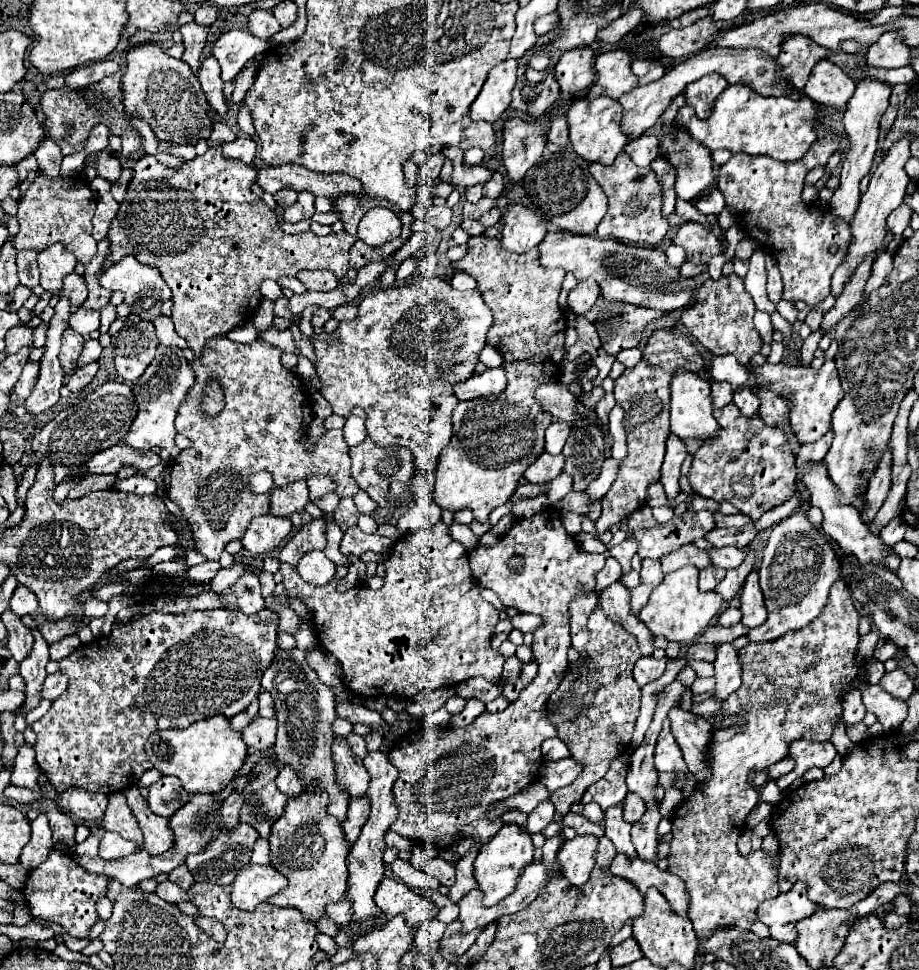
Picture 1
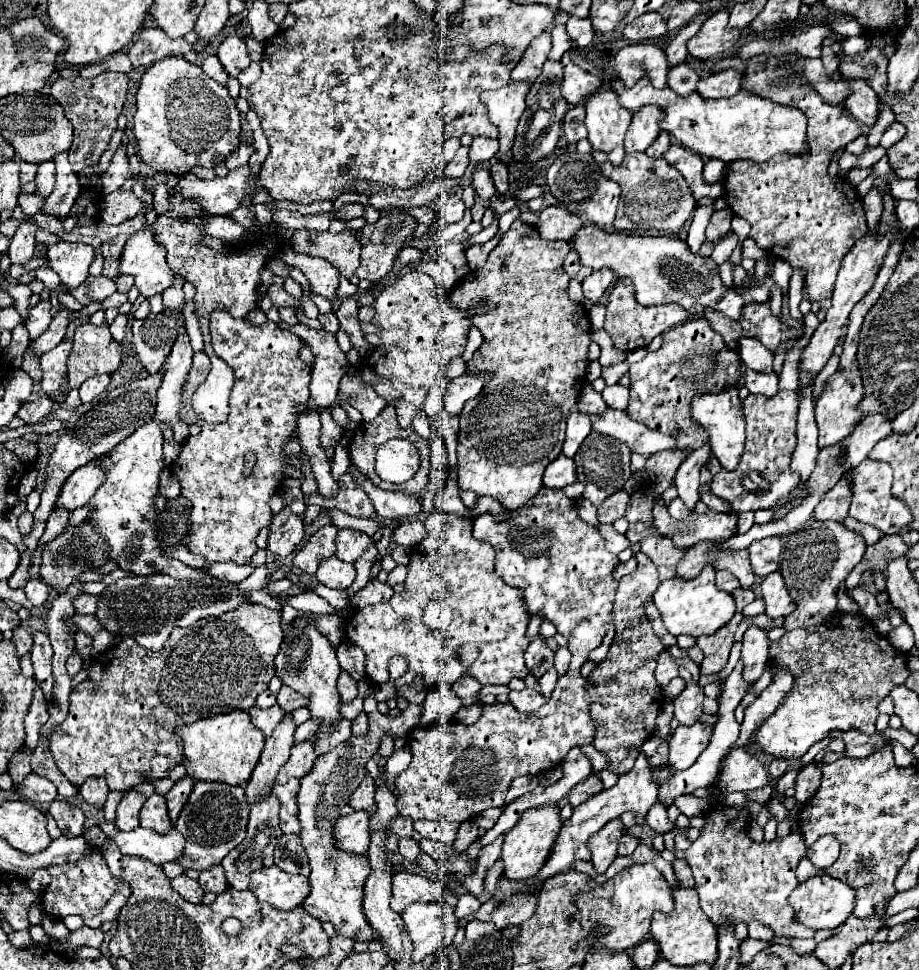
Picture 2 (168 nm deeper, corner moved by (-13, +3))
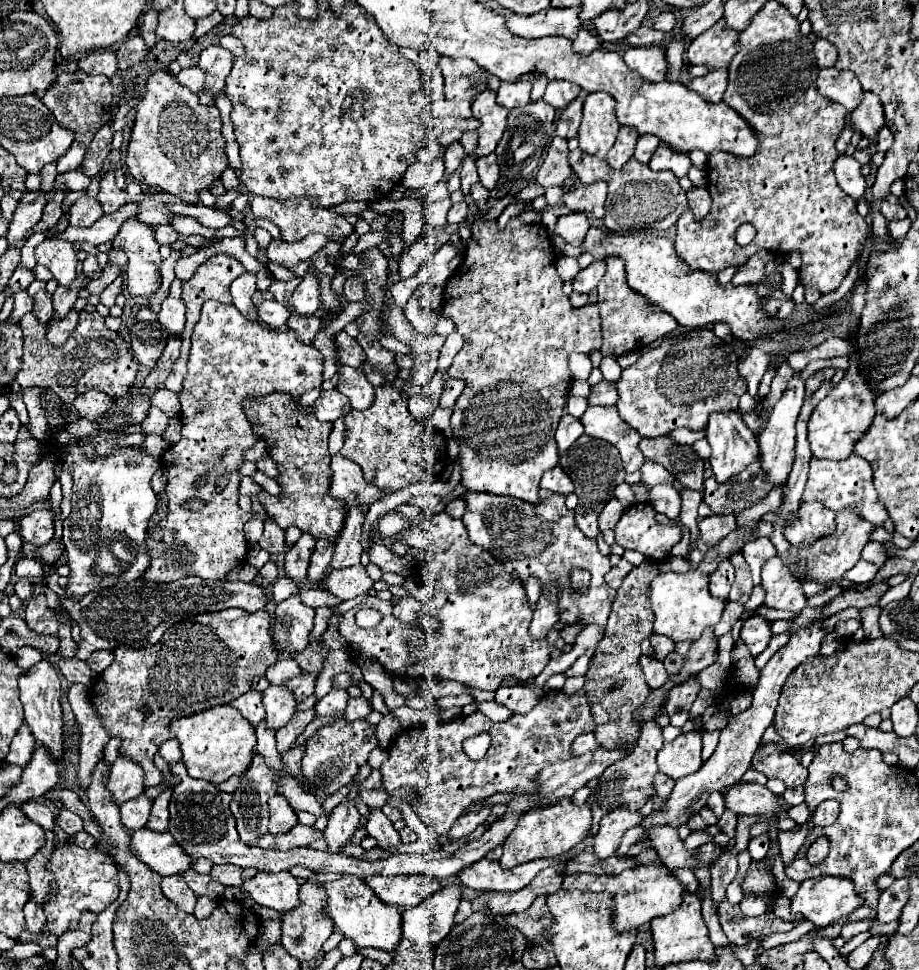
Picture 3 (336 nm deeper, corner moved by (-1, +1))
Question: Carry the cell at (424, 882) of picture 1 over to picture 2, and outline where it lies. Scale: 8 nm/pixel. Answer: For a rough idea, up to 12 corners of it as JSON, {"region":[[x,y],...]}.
{"region":[[400,838],[398,852],[408,860],[420,854],[414,838]]}

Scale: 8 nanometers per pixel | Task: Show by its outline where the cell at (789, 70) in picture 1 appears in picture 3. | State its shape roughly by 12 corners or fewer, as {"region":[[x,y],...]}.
{"region":[[818,38],[814,44],[820,68],[832,68],[836,46]]}

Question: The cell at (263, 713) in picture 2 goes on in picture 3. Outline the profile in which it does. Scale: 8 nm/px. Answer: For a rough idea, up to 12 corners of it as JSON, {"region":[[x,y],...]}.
{"region":[[250,690],[236,698],[238,708],[252,726],[264,718],[262,694]]}

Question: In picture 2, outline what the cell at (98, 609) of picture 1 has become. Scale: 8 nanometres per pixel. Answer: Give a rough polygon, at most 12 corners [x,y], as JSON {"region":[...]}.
{"region":[[80,594],[72,602],[76,614],[94,614],[98,596]]}

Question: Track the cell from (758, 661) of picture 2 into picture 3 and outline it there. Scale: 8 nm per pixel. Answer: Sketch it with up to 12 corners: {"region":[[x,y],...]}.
{"region":[[748,618],[740,640],[752,656],[758,656],[772,638],[770,622]]}

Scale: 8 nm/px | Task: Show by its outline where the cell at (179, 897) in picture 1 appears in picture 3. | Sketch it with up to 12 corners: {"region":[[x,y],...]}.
{"region":[[166,876],[162,880],[164,896],[182,912],[192,912],[196,894],[186,880]]}

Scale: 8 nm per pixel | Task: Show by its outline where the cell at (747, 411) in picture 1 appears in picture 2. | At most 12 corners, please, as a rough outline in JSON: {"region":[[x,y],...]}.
{"region":[[744,372],[750,394],[766,398],[778,392],[778,374]]}

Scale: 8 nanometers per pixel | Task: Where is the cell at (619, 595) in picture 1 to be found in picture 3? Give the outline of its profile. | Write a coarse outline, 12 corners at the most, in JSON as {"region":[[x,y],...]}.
{"region":[[652,634],[656,658],[664,660],[672,652],[674,642],[666,636]]}

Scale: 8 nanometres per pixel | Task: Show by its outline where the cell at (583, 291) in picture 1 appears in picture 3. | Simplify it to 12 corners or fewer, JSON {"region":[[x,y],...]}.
{"region":[[604,260],[592,262],[572,280],[572,290],[590,294],[606,272]]}

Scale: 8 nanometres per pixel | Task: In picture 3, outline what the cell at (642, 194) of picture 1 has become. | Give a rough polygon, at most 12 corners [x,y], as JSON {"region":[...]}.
{"region":[[580,148],[584,184],[608,182],[604,226],[666,230],[688,208],[668,170],[630,158],[620,170]]}

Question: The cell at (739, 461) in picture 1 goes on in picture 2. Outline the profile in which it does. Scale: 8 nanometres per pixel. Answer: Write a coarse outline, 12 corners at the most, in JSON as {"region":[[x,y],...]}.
{"region":[[796,392],[750,394],[744,456],[712,492],[736,514],[774,508],[800,480]]}

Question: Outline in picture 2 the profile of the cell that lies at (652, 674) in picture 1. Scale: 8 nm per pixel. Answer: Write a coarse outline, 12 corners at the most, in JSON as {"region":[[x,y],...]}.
{"region":[[668,652],[658,656],[656,680],[660,688],[678,676],[678,666]]}

